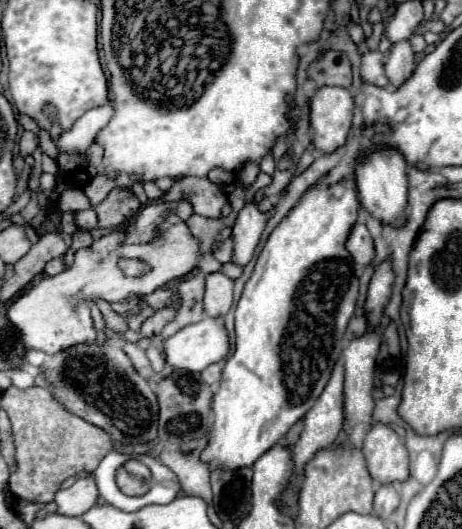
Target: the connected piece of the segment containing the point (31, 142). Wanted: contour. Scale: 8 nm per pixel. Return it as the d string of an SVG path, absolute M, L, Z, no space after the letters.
M24 132L22 138L20 138L20 144L18 144L20 156L24 156L24 158L30 156L36 150L36 146L38 146L38 138L32 132Z

